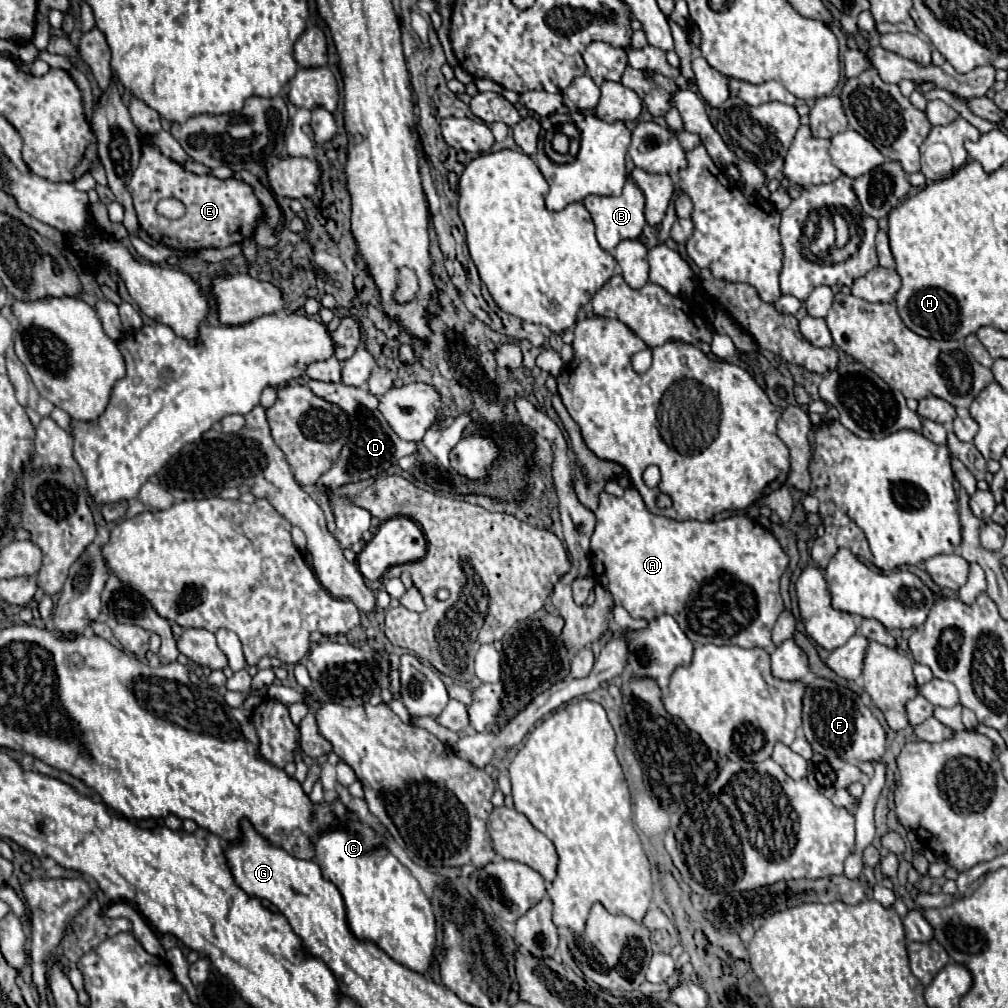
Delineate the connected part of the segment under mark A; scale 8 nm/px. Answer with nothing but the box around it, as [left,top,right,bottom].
[590,488,788,650]

